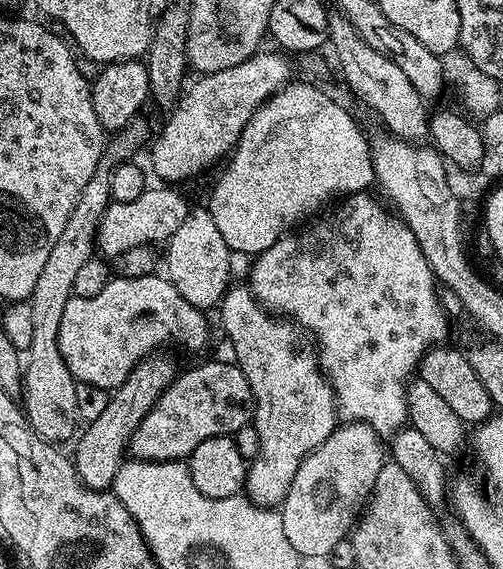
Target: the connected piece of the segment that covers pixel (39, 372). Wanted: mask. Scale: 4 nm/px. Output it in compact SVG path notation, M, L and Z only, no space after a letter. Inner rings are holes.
M139 117L129 123L122 131L113 136L114 139L105 144L102 159L99 161L95 173L89 178L89 183L84 187L72 215L65 225L64 231L52 252L48 255L48 261L40 271L39 280L30 294L29 303L32 305L32 345L26 350L26 359L23 370L23 394L22 407L26 412L26 419L30 427L42 439L53 443L61 443L75 436L76 425L79 424L78 406L76 405L77 379L68 369L67 362L59 349L59 329L61 318L64 317L64 308L73 298L76 281L82 271L95 254L99 223L103 213L111 203L111 177L119 163L125 163L135 158L134 154L147 146L151 138L150 131L146 128L145 118Z

